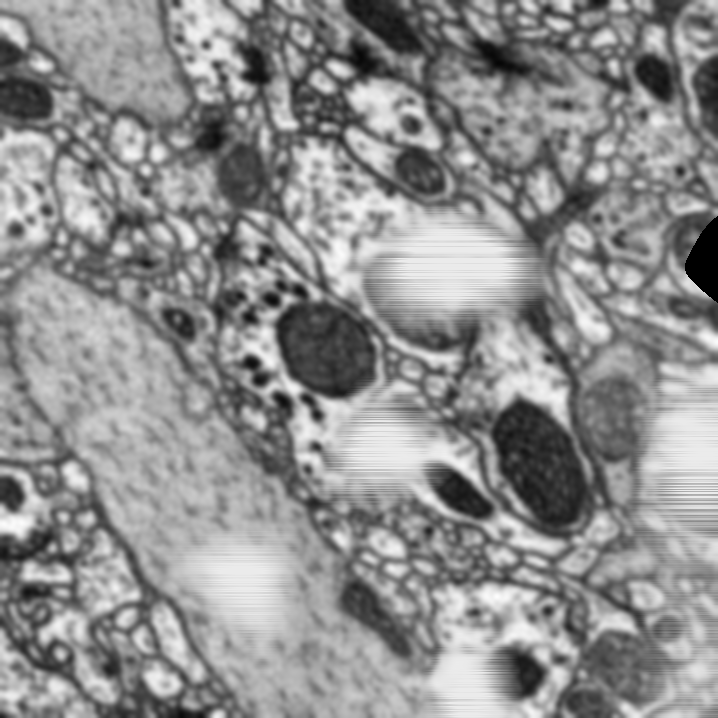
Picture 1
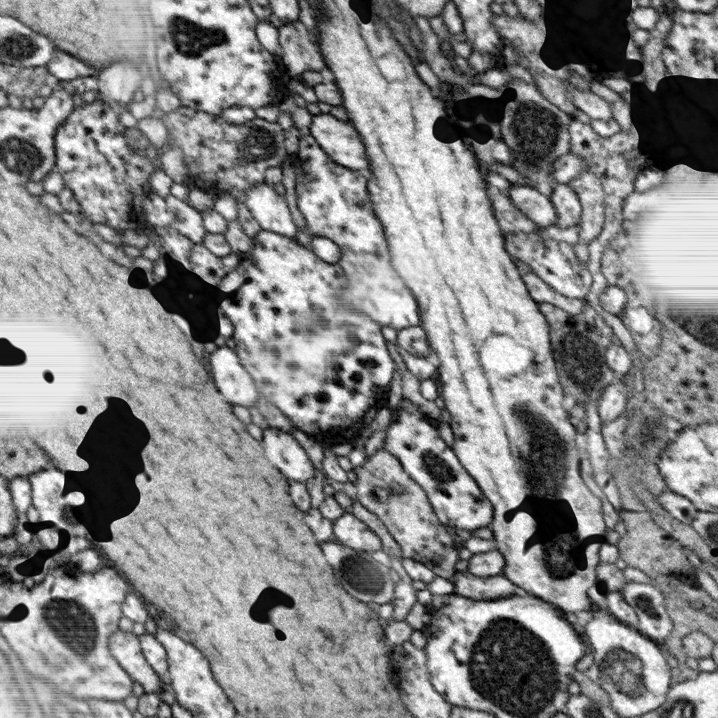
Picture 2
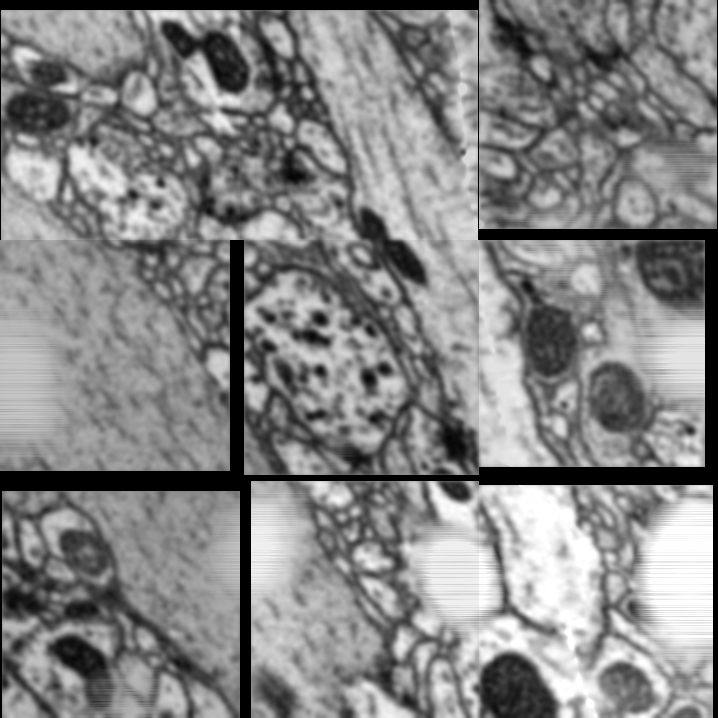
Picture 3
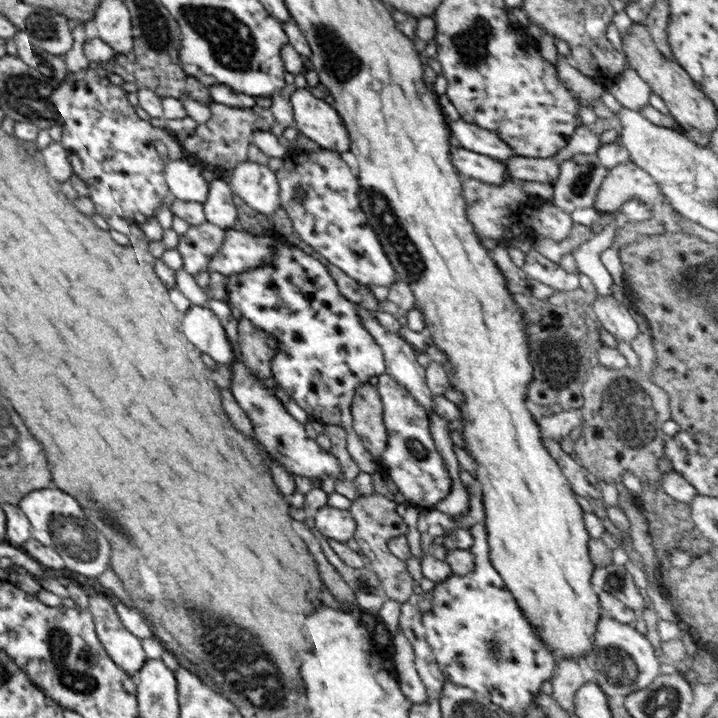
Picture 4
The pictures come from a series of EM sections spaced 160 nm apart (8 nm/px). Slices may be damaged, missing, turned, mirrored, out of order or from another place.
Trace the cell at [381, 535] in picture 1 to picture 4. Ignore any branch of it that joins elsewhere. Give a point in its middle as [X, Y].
[338, 524]

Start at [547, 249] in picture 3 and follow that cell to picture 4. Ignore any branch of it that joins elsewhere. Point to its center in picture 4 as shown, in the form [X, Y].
[549, 273]

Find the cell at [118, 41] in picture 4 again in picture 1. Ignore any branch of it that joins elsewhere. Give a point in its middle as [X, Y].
[129, 139]

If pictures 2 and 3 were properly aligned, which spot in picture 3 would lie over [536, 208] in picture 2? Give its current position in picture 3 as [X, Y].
[521, 177]

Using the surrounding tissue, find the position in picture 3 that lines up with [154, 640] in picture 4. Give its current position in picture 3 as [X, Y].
[162, 658]

